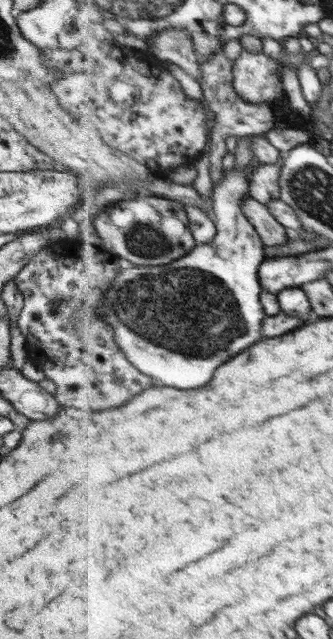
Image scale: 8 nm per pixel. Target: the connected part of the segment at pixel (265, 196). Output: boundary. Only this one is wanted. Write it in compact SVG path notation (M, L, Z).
M286 157L280 158L280 162L275 164L262 163L252 174L252 197L265 203L272 202L275 199L282 199L280 193L280 176L282 176L282 167L284 167Z

